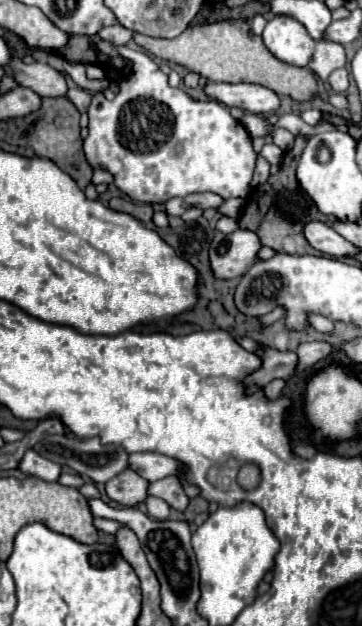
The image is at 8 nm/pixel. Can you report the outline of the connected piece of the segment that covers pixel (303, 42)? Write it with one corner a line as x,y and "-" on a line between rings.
274,16
266,24
262,40
278,60
300,68
308,66
316,44
306,34
306,28
290,16

